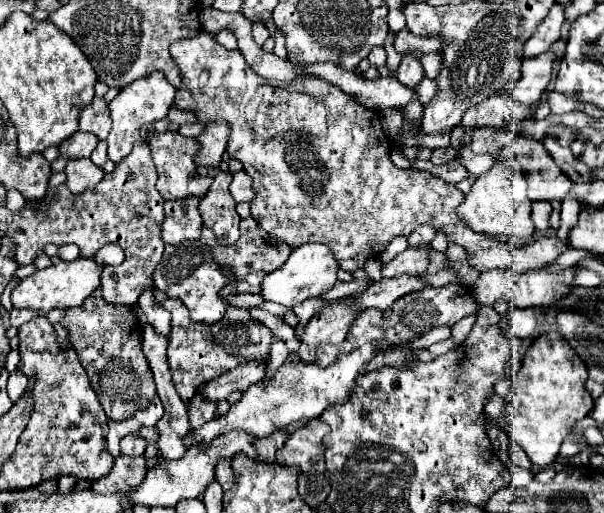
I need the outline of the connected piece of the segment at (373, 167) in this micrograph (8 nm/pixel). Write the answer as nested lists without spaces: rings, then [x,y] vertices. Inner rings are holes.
[[[201,30],[193,38],[177,40],[171,46],[171,54],[181,70],[183,86],[177,90],[175,104],[181,110],[189,110],[203,118],[203,122],[211,120],[225,120],[231,124],[231,136],[227,144],[227,152],[231,158],[237,158],[245,172],[253,178],[253,190],[255,198],[251,200],[251,216],[259,222],[259,226],[271,236],[287,242],[289,246],[299,246],[305,242],[323,242],[327,244],[339,268],[347,272],[355,272],[363,265],[367,258],[374,258],[385,250],[385,246],[399,234],[409,236],[415,226],[419,224],[433,224],[435,230],[443,228],[449,242],[461,244],[469,254],[469,264],[477,268],[479,272],[491,270],[491,268],[515,268],[515,270],[529,270],[529,268],[547,268],[553,264],[565,250],[569,250],[569,244],[559,240],[557,236],[539,238],[523,248],[513,248],[509,244],[501,244],[485,234],[469,230],[465,222],[461,222],[461,216],[457,208],[463,202],[463,192],[455,188],[455,184],[447,184],[441,178],[425,172],[425,170],[413,170],[413,168],[397,168],[391,162],[391,140],[383,134],[379,114],[373,108],[363,106],[357,98],[345,94],[341,88],[337,88],[331,82],[323,82],[317,76],[301,74],[291,82],[269,82],[261,78],[257,72],[251,70],[251,66],[245,62],[245,56],[235,50],[225,50],[213,34]],[[291,92],[291,104],[279,102],[281,94]],[[257,94],[271,96],[271,102],[265,106],[253,106]],[[297,94],[309,96],[309,122],[297,122],[301,114],[301,104],[297,108]]]

